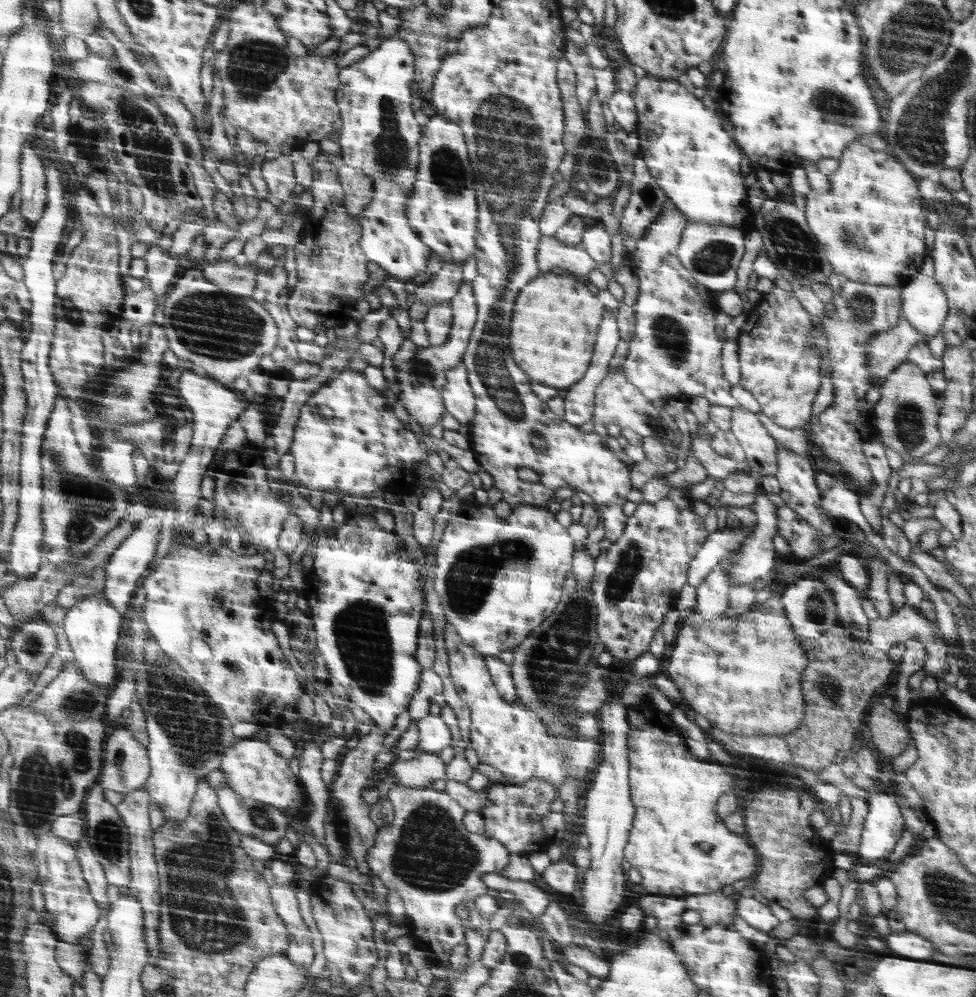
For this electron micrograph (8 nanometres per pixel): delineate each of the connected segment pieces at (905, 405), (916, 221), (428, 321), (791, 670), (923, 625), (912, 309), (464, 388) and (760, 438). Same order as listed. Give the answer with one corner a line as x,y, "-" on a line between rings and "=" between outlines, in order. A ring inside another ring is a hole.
902,361
879,388
882,394
873,409
879,438
901,456
920,458
941,444
937,422
940,414
938,395
931,388
927,375
910,361
=
856,141
840,156
838,170
828,176
830,190
827,194
811,191
806,197
805,217
810,232
824,248
824,255
834,272
843,280
902,286
908,278
916,276
922,268
924,246
924,216
916,178
904,164
896,162
888,151
872,150
=
441,302
429,308
423,323
427,330
429,346
442,346
446,343
451,327
454,326
454,310
450,302
=
770,596
764,605
754,604
748,613
734,613
728,608
718,621
708,621
703,614
693,611
681,618
677,629
666,672
692,709
704,716
712,727
745,737
781,737
799,730
804,716
800,685
802,672
808,666
808,654
788,621
780,597
=
907,604
890,618
870,620
868,643
882,652
888,652
896,642
916,640
916,634
928,634
928,654
946,658
946,645
938,623
931,623
918,611
=
920,273
914,280
902,286
902,293
902,311
900,315
904,315
908,322
916,330
919,330
928,342
936,333
942,330
944,321
948,316
949,308
945,292
934,277
=
460,361
445,374
447,382
440,392
445,410
448,414
452,414
460,424
470,425
476,412
476,397
469,385
467,368
463,361
=
736,404
731,408
731,433
745,452
753,474
760,479
774,477
778,471
778,445
756,413

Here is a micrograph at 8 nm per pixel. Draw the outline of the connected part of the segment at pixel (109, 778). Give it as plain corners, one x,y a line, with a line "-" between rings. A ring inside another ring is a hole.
116,729
106,747
99,784
124,795
144,789
153,773
149,748
140,744
130,729

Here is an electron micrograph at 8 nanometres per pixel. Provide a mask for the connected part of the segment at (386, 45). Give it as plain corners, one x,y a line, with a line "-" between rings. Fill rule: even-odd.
394,32
386,36
378,47
370,51
356,63
344,67
340,72
340,86
336,91
336,100
339,100
340,119
343,126
340,138
336,143
340,150
340,159
344,165
350,166
356,171
368,177
372,177
374,192
370,204
362,210
358,219
363,227
360,248
368,254
368,260
376,262
380,268
386,271
386,276
400,278
402,281
412,281
416,274
426,272
429,268
430,248
422,241
422,238
410,225
407,215
407,200
415,189
416,168
418,168
418,152
420,143
420,126
414,120
414,112
410,108
412,104
412,92
410,82
415,76
415,55
406,40

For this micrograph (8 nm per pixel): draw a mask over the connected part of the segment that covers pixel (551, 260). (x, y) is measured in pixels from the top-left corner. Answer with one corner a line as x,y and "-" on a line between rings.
543,236
538,247
540,272
561,268
567,274
587,276
598,264
586,253
582,242
576,245
563,244
555,236

